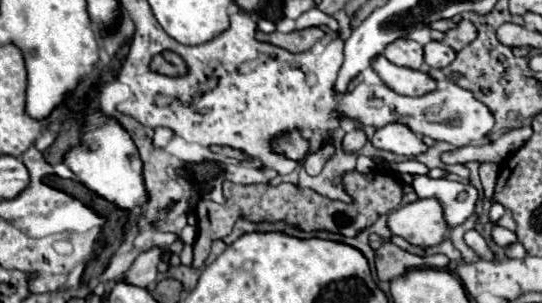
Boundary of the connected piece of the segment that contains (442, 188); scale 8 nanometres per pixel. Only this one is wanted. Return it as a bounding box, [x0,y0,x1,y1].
[412,176,478,226]

